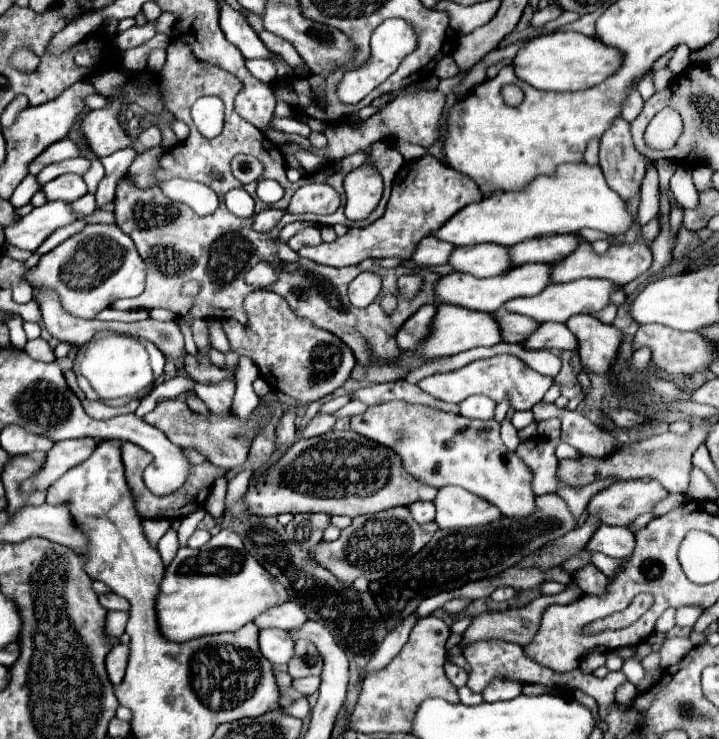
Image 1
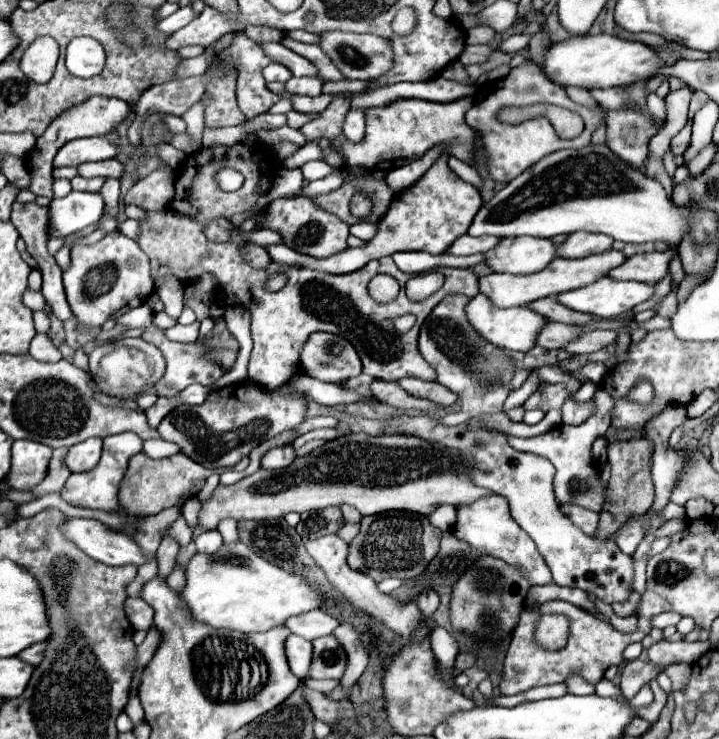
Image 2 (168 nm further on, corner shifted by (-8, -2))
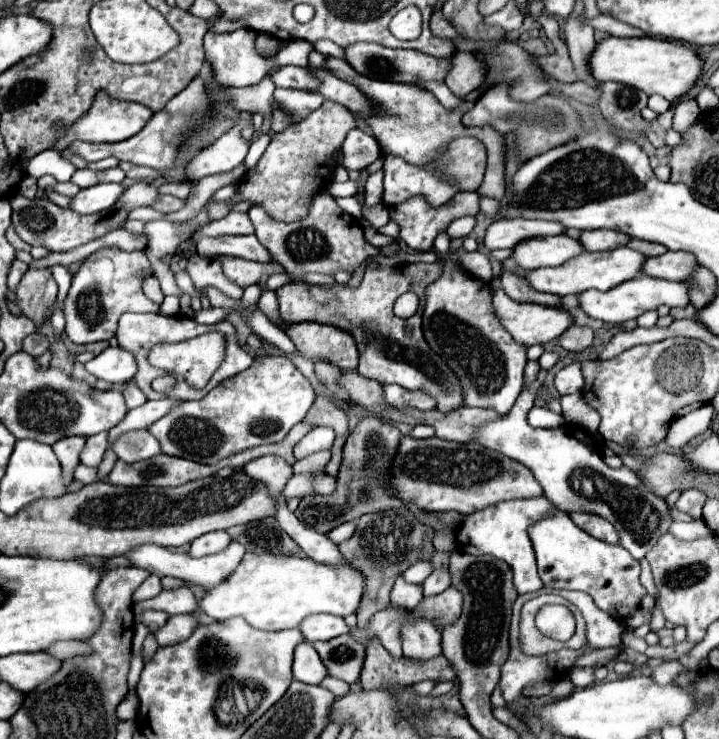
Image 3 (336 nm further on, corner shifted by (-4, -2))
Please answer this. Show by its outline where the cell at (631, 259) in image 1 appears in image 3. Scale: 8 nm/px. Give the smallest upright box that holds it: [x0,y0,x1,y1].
[644,251,700,281]

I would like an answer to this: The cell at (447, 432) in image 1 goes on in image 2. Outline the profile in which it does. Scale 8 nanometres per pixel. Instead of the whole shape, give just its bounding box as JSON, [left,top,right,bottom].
[386,415,632,603]

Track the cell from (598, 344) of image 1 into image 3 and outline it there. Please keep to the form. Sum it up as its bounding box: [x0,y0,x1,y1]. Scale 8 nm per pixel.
[500,267,560,307]

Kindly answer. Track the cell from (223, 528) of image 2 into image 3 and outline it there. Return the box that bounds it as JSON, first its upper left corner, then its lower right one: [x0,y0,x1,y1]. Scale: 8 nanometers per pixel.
[126,541,246,591]

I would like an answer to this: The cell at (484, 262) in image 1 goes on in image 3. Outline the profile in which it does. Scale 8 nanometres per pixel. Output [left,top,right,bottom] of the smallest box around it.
[514,235,584,269]

